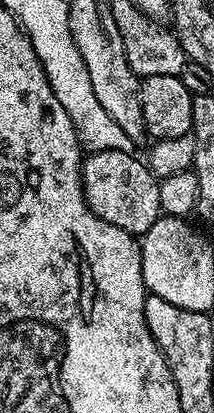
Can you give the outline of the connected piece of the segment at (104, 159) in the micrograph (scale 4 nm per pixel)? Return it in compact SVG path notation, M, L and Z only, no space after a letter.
M96 150L88 153L83 160L83 195L87 197L89 208L98 218L109 224L117 224L117 228L125 232L142 236L161 215L160 179L156 178L155 173L142 157L135 157L132 152L116 150Z

